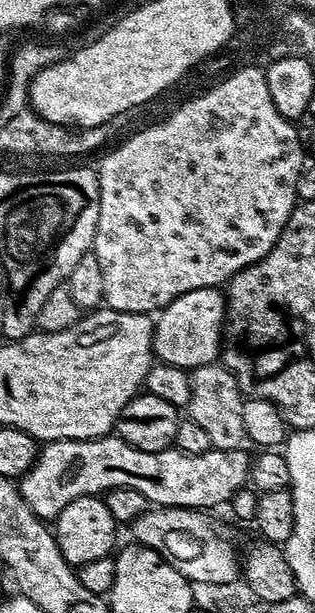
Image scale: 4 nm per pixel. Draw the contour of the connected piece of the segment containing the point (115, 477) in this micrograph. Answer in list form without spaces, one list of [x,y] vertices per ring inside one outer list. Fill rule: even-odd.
[[[117,435],[94,437],[92,441],[48,441],[39,450],[35,466],[18,482],[19,493],[29,503],[38,517],[54,519],[73,499],[106,494],[113,489],[132,489],[145,495],[148,503],[155,507],[177,507],[178,509],[202,509],[215,511],[218,505],[226,506],[231,496],[241,488],[239,481],[238,449],[204,448],[204,453],[186,453],[180,447],[165,451],[137,451]]]

